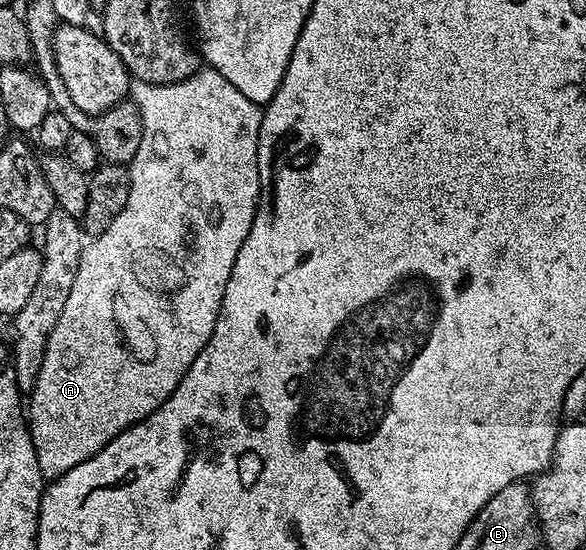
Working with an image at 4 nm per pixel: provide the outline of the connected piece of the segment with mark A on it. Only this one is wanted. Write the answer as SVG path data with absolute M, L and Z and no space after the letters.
M201 68L187 80L175 84L134 81L129 87L128 97L141 113L143 140L139 140L139 152L135 152L132 162L127 166L129 191L126 206L121 208L101 235L90 237L86 241L79 256L79 272L75 272L75 284L71 284L71 296L67 296L67 304L63 304L59 320L55 320L51 336L47 336L39 376L27 398L29 435L33 441L35 456L39 460L41 477L45 480L55 479L63 472L75 468L75 464L83 464L83 460L94 458L112 438L119 436L119 432L151 416L151 412L158 410L173 395L175 388L179 388L179 380L183 380L187 368L195 364L195 356L203 352L207 340L211 340L211 332L215 332L223 288L227 288L231 268L235 268L235 256L239 256L239 248L243 248L243 240L247 240L247 232L251 232L251 220L255 220L255 212L261 199L257 145L263 110L247 100L247 96L243 96L243 92L239 92L239 88L231 84L231 80L219 76L219 72Z

